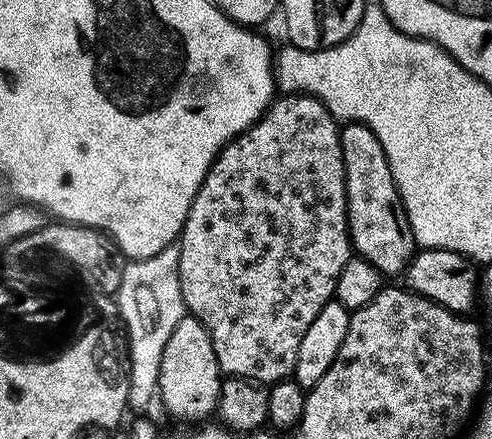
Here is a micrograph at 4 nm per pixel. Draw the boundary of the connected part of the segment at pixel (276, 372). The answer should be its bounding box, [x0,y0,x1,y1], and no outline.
[177,94,352,386]

